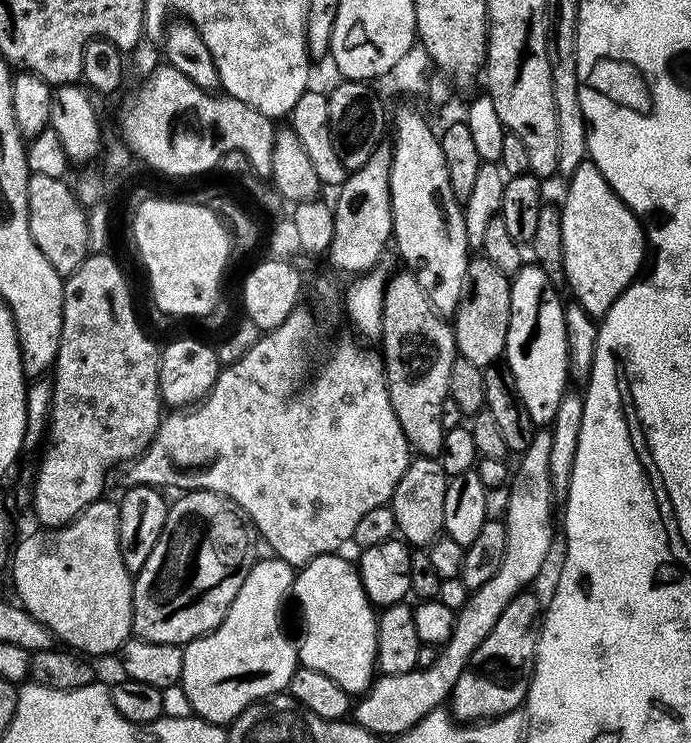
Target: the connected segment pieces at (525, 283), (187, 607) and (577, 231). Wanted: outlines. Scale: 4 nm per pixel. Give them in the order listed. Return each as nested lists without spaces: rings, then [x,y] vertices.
[[[534,262],[521,267],[511,277],[510,330],[506,334],[504,356],[514,374],[518,394],[530,414],[533,425],[551,425],[558,414],[558,402],[562,402],[570,384],[568,351],[566,350],[565,301],[560,300],[557,285]]]
[[[188,490],[181,496],[184,496],[181,500],[171,501],[166,526],[162,526],[162,534],[158,534],[158,543],[146,566],[135,573],[132,581],[132,631],[146,642],[183,646],[212,632],[222,622],[226,610],[230,610],[230,602],[234,602],[238,590],[242,590],[246,574],[250,574],[258,559],[257,533],[252,521],[235,502],[217,492]]]
[[[586,158],[574,170],[572,176],[567,177],[568,193],[564,196],[564,204],[560,208],[562,218],[562,246],[564,247],[564,278],[567,287],[572,287],[575,303],[584,307],[586,314],[594,318],[602,318],[614,306],[614,302],[624,293],[633,280],[641,275],[646,263],[646,237],[644,226],[638,217],[618,198],[618,194],[606,182],[606,178]]]

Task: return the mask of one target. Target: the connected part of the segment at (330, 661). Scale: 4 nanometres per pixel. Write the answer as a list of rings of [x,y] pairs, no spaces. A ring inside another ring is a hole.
[[[329,554],[327,556],[319,556],[314,558],[310,563],[303,565],[295,573],[294,576],[294,597],[300,603],[300,616],[304,619],[304,641],[299,641],[298,644],[298,660],[301,665],[310,670],[318,670],[322,674],[326,674],[330,678],[334,678],[334,682],[338,682],[338,686],[342,686],[342,690],[346,690],[350,694],[363,694],[368,691],[368,687],[372,685],[374,677],[377,675],[378,669],[376,666],[376,647],[378,646],[378,630],[376,629],[376,622],[378,619],[377,609],[368,601],[366,590],[360,581],[360,573],[357,565],[352,564],[346,557],[340,556],[344,554]]]

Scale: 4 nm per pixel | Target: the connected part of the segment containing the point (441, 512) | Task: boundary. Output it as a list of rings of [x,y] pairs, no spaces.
[[[417,455],[406,466],[402,482],[394,490],[390,507],[394,514],[397,533],[413,549],[427,549],[444,531],[446,518],[446,490],[450,477],[442,470],[439,459]]]

